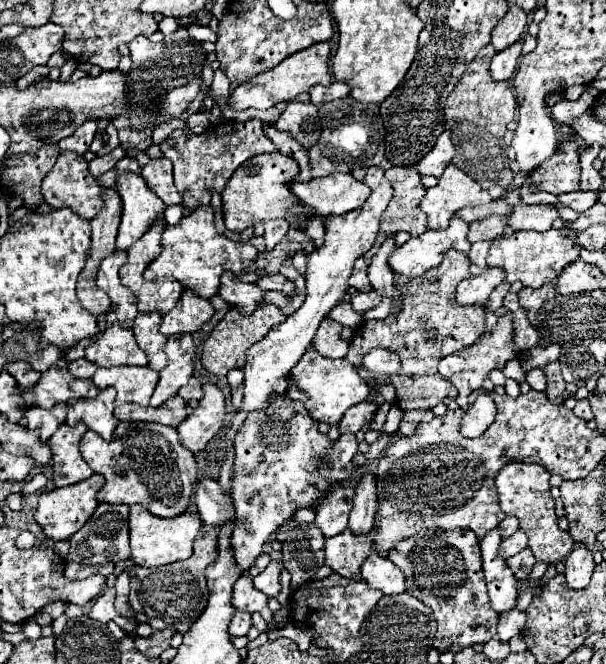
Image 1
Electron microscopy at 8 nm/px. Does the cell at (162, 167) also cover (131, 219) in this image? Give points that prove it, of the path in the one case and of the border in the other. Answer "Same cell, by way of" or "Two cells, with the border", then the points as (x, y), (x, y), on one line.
Two cells, with the border (140, 174), (144, 178), (146, 185), (148, 185), (148, 187), (158, 197), (160, 197), (160, 199), (167, 206)

